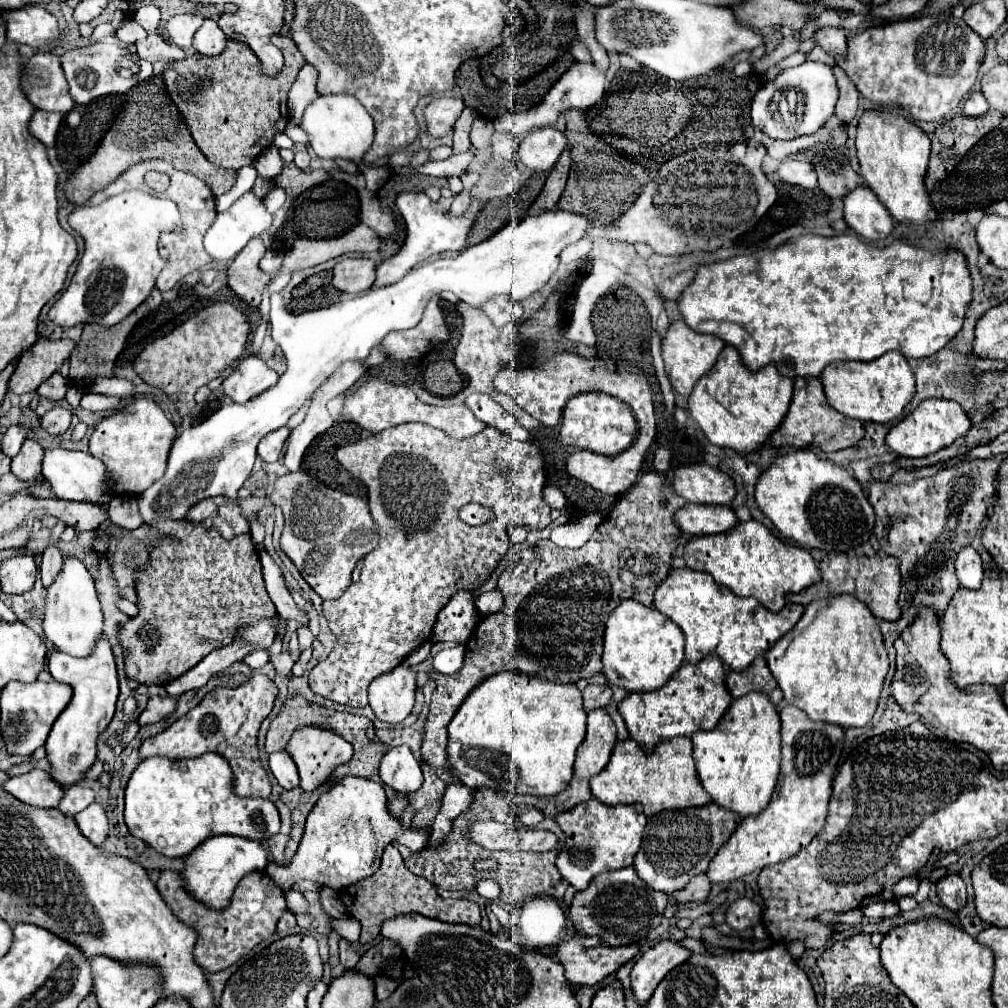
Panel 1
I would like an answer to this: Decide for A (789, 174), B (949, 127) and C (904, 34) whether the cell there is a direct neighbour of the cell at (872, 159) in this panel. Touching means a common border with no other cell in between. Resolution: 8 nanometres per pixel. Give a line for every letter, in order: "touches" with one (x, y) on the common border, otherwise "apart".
A: apart
B: touches (929, 157)
C: touches (909, 117)

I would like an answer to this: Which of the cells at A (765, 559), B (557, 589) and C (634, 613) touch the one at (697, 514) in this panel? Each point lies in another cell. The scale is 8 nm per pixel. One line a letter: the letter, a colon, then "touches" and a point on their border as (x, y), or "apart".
A: touches (715, 533)
B: touches (675, 521)
C: apart

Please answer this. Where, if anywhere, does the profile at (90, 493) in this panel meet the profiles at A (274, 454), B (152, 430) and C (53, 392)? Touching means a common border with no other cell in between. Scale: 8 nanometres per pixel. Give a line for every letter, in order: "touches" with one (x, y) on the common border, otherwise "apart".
A: apart
B: touches (107, 471)
C: apart

